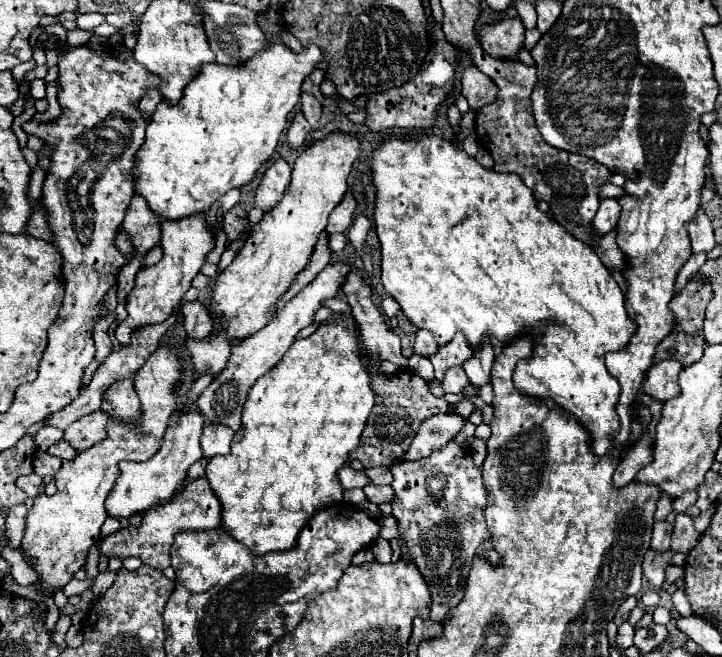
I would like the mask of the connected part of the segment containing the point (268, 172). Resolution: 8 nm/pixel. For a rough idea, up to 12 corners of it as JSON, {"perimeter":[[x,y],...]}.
{"perimeter":[[283,157],[261,175],[255,207],[269,211],[281,201],[291,177]]}

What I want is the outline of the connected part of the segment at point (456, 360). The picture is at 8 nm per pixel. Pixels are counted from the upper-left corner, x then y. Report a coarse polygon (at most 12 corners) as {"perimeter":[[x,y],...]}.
{"perimeter":[[463,333],[431,357],[435,379],[471,357]]}

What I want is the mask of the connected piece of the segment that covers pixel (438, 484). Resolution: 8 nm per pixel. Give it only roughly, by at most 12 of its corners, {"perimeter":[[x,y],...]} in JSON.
{"perimeter":[[453,441],[391,467],[405,559],[451,599],[497,565],[485,487]]}

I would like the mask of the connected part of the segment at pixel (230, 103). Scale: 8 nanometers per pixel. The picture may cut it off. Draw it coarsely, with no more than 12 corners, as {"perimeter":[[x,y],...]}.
{"perimeter":[[269,41],[157,105],[135,189],[207,211],[273,155],[321,59]]}

